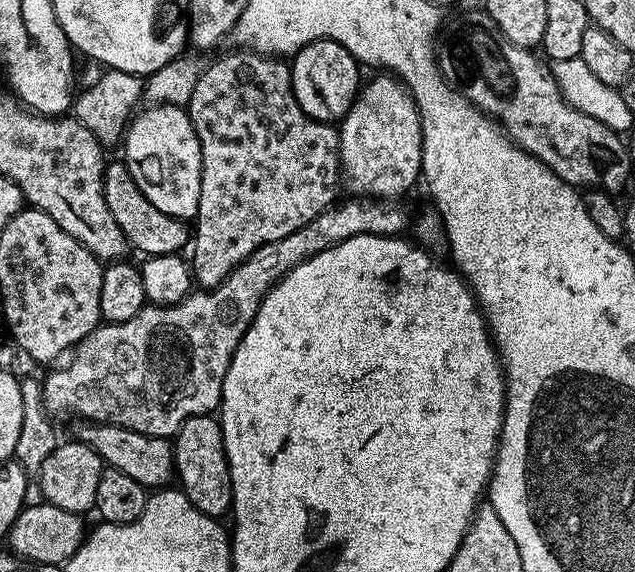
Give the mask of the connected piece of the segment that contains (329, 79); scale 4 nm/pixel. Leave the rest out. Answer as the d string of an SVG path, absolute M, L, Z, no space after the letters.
M318 39L299 50L290 60L289 66L291 88L303 112L322 123L334 124L342 120L361 86L361 67L355 58L341 44L331 39Z

